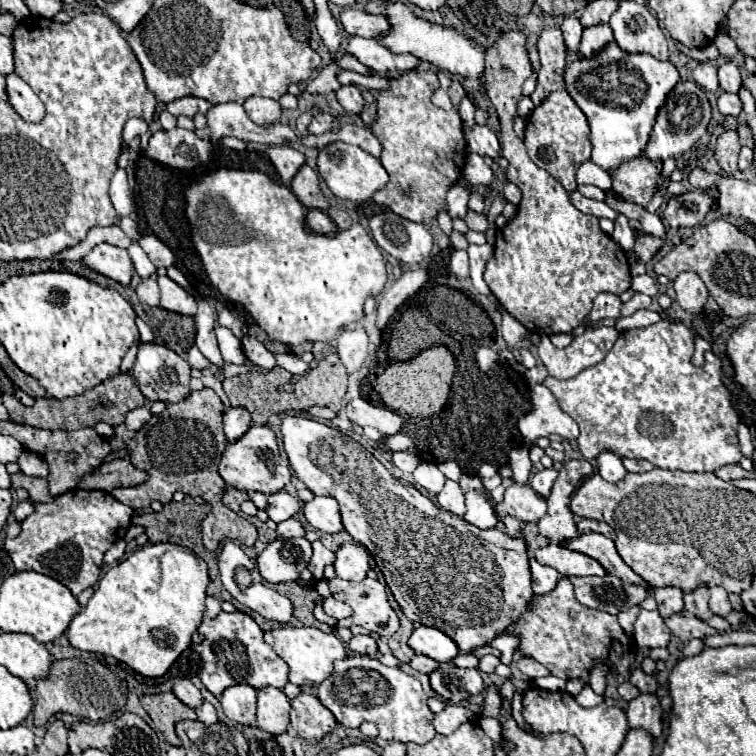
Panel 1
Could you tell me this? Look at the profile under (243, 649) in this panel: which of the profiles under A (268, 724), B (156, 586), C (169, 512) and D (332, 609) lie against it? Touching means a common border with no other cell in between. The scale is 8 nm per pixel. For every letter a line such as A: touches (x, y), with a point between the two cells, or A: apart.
A: touches (270, 685)
B: touches (196, 631)
C: touches (251, 617)
D: apart

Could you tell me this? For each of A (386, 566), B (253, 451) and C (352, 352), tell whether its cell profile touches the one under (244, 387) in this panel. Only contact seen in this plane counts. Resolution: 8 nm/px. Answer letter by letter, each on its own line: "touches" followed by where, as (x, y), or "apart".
A: touches (291, 413)
B: touches (258, 424)
C: touches (344, 367)

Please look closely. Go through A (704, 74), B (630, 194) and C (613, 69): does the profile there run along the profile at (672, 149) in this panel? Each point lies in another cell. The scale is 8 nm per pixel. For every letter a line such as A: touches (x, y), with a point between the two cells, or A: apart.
A: touches (699, 84)
B: touches (651, 159)
C: touches (658, 115)

